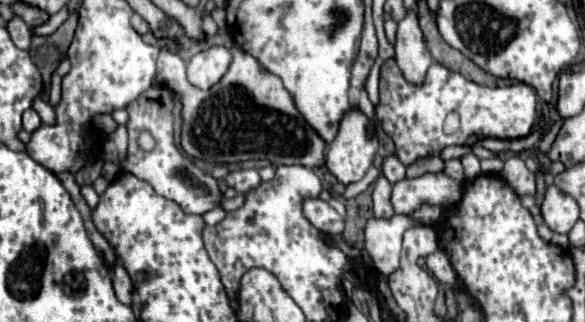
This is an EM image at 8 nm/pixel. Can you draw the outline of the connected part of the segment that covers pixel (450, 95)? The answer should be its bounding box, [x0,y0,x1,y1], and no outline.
[375,60,537,166]

